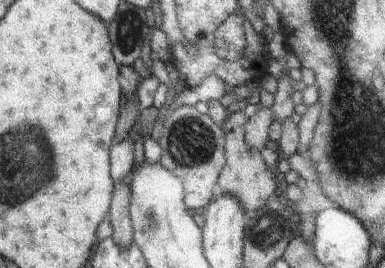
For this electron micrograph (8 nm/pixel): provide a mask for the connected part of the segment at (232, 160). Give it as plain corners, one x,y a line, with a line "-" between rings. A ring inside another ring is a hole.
242,110
229,114
222,125
227,132
227,165
219,177
219,184
222,194
235,195
249,212
254,212
274,197
276,181
272,175
273,171
270,171
270,167
264,162
260,150
248,147
246,125
246,115

